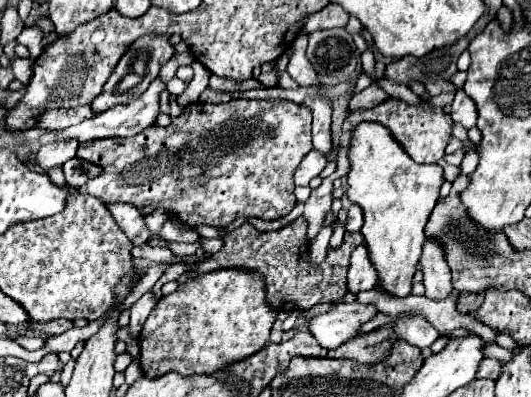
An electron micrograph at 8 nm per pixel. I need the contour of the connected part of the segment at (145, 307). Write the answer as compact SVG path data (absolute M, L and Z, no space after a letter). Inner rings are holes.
M148 290L138 302L134 302L134 306L130 308L130 332L134 338L138 338L140 330L142 330L142 324L144 320L150 316L152 308L156 306L156 300L154 300L154 294L152 290Z

